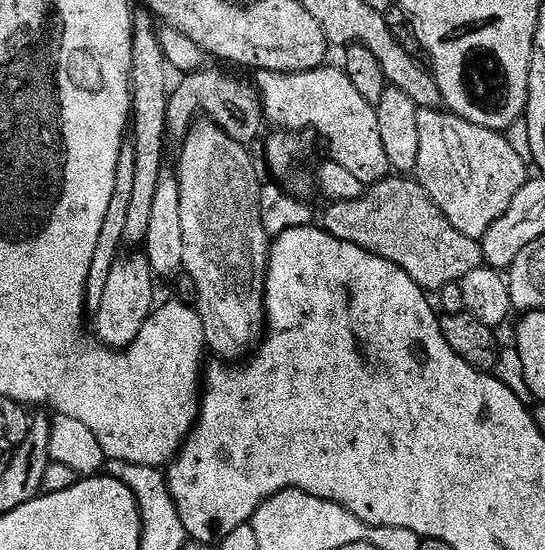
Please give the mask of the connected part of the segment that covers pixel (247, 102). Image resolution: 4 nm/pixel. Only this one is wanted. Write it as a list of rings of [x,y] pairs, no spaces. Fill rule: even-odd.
[[[207,68],[193,70],[192,73],[183,75],[183,77],[179,79],[181,82],[178,83],[177,86],[175,83],[174,89],[171,91],[170,97],[168,99],[168,107],[166,108],[166,120],[168,121],[169,139],[182,140],[185,136],[188,135],[188,130],[189,128],[191,128],[192,123],[197,121],[197,119],[199,119],[201,116],[203,116],[205,119],[217,122],[217,124],[220,125],[220,127],[223,128],[224,131],[226,132],[226,136],[230,136],[234,140],[238,140],[239,142],[243,142],[245,144],[252,144],[252,141],[254,141],[255,138],[259,136],[260,129],[262,129],[263,126],[266,126],[266,119],[264,116],[264,105],[260,102],[260,95],[257,94],[255,85],[253,85],[251,81],[243,82],[242,79],[235,78],[235,76],[232,74],[227,74],[227,72],[232,73],[229,72],[227,69],[224,68],[216,68],[216,69],[220,70],[207,70]]]

